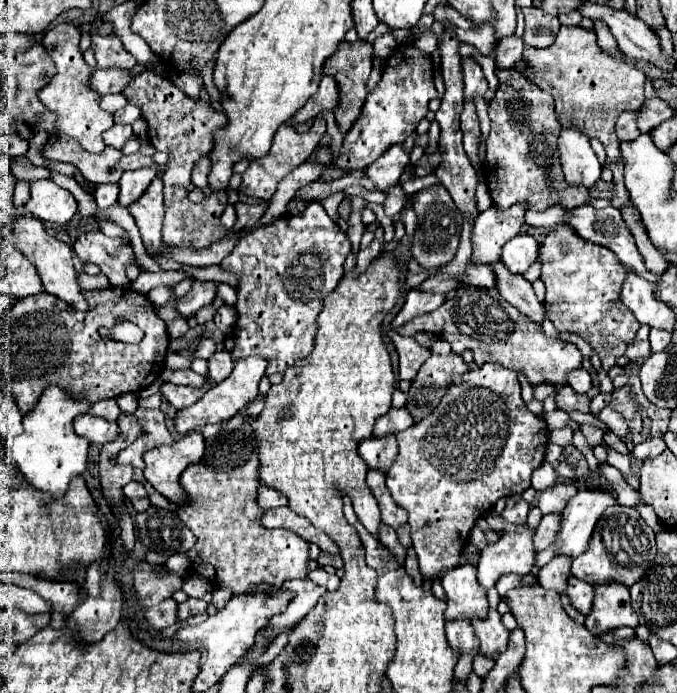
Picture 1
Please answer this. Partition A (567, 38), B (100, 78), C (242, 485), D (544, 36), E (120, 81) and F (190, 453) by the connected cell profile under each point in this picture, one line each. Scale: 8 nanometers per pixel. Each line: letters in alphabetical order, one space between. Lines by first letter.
A
B E
C
D
F

